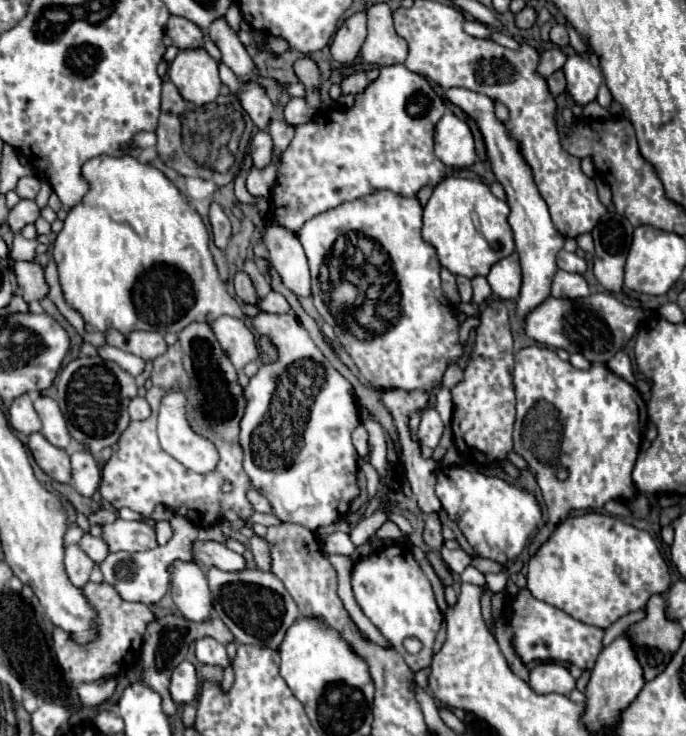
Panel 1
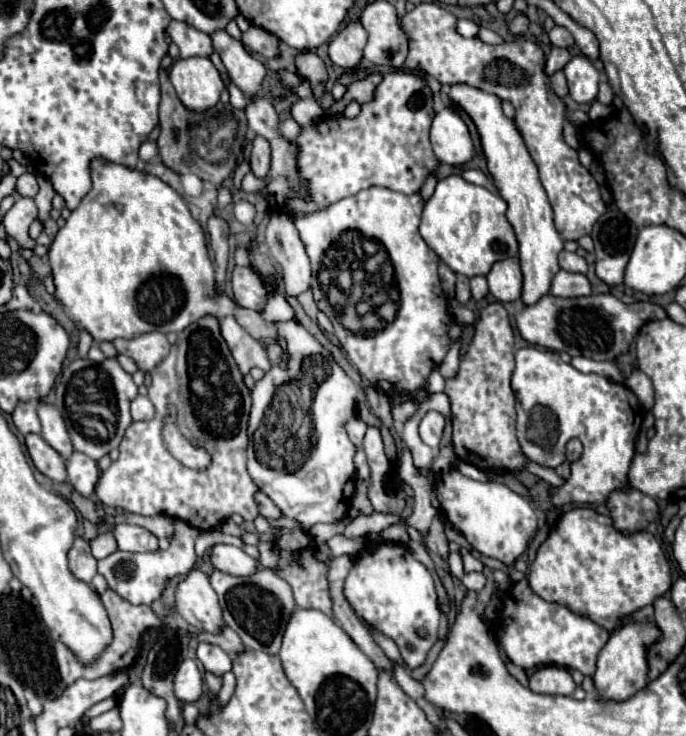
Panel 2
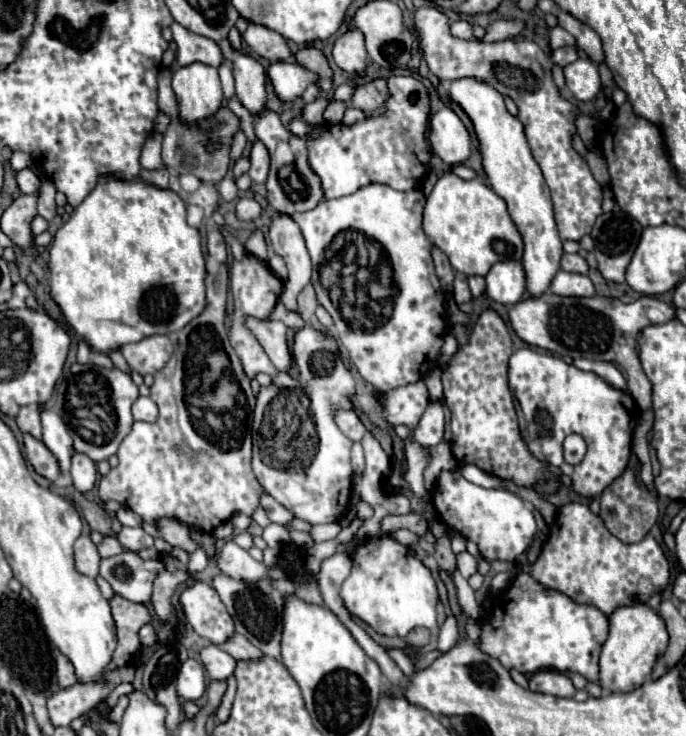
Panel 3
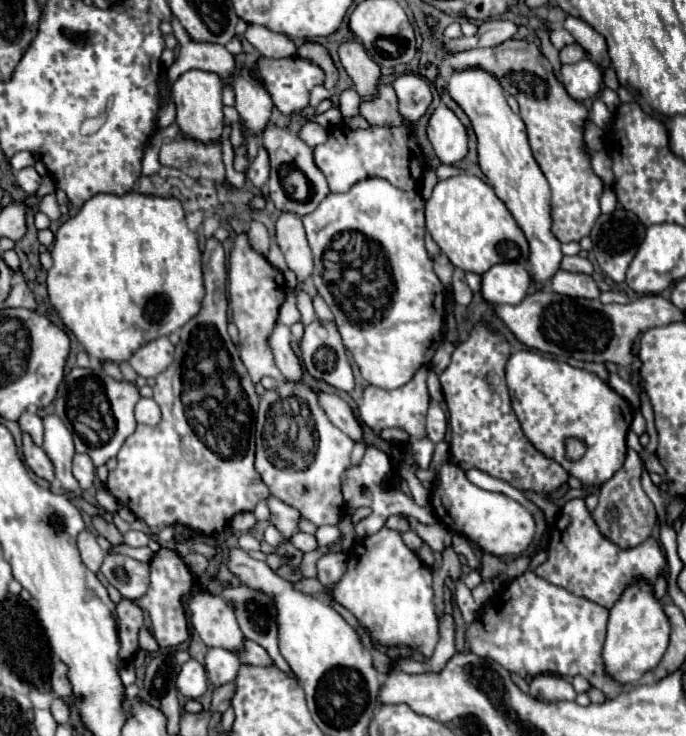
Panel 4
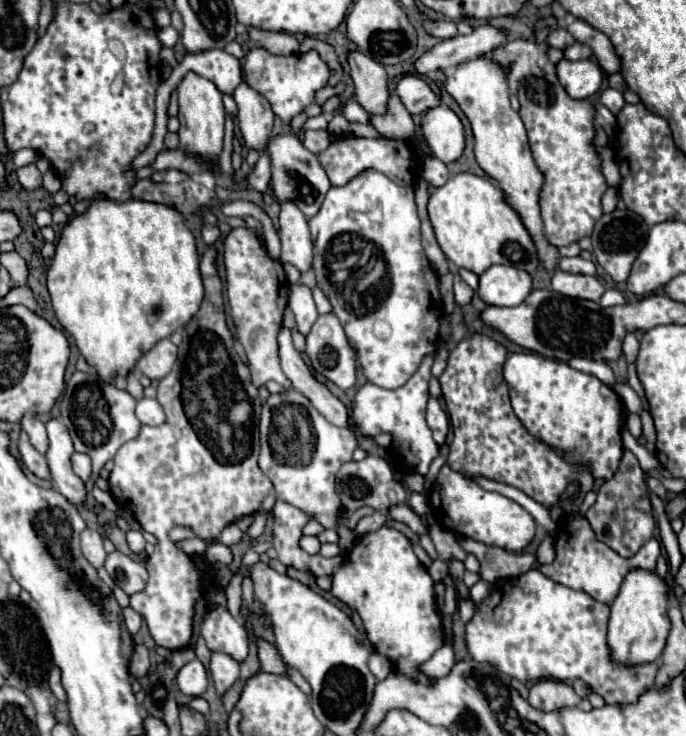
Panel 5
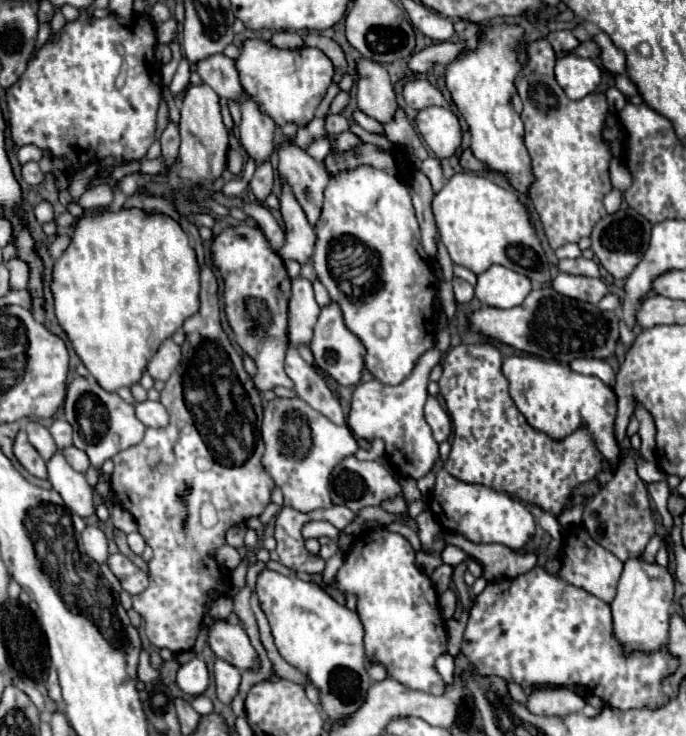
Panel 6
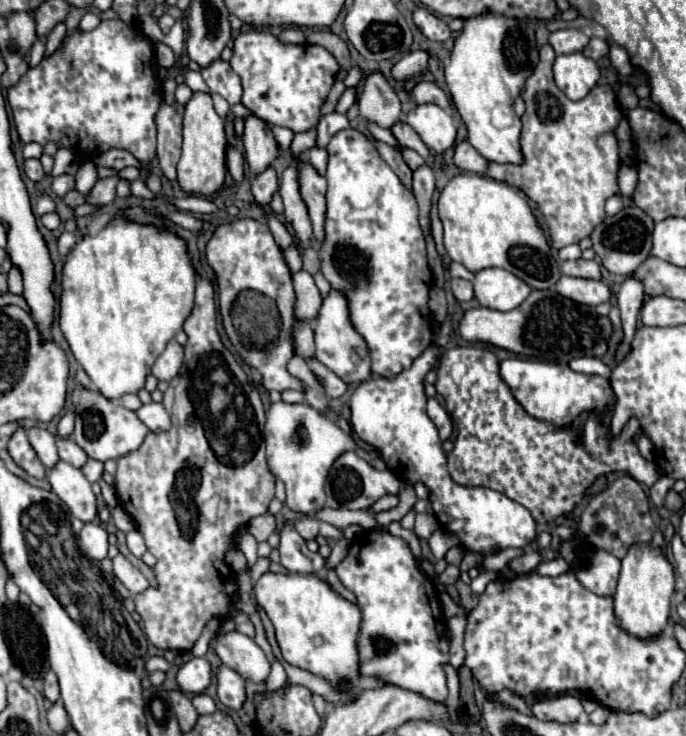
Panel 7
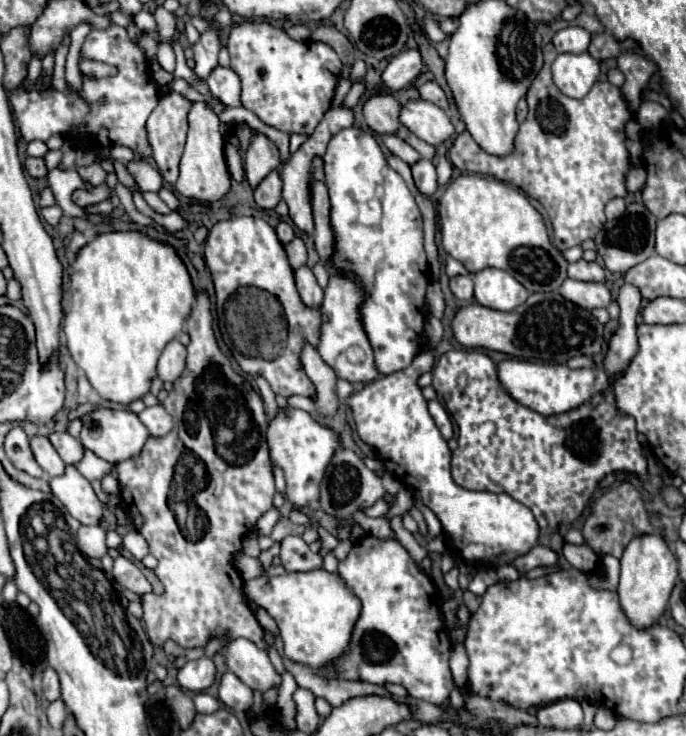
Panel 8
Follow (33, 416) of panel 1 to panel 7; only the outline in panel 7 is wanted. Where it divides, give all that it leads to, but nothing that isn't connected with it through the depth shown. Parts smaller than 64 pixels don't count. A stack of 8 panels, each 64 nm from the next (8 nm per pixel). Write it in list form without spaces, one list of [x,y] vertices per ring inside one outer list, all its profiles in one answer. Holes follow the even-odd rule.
[[[30,428],[28,430],[28,440],[30,440],[34,452],[38,454],[40,462],[44,464],[46,470],[52,470],[60,462],[58,452],[56,452],[56,438],[48,430]]]

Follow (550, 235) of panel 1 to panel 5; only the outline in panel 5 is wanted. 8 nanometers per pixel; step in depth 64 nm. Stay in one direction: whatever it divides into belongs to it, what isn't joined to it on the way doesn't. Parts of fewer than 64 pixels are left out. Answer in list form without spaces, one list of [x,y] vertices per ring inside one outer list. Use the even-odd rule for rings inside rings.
[[[486,54],[476,56],[460,66],[456,66],[454,74],[446,78],[446,90],[448,94],[458,102],[460,110],[466,114],[470,120],[472,132],[474,132],[474,156],[480,168],[494,178],[500,188],[506,194],[508,204],[520,214],[524,226],[532,234],[536,248],[538,248],[538,258],[542,260],[542,268],[552,270],[558,264],[558,250],[548,244],[544,238],[544,224],[540,218],[540,206],[538,206],[538,194],[542,188],[542,174],[534,164],[534,158],[530,154],[528,138],[524,124],[520,120],[520,114],[510,108],[510,94],[508,94],[508,66],[496,64],[492,58]]]

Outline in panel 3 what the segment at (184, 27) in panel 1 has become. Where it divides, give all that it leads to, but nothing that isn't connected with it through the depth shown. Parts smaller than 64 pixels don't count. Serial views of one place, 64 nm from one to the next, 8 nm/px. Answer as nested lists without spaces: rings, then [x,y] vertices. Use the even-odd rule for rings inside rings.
[[[176,22],[170,28],[174,34],[174,42],[178,44],[174,66],[182,68],[182,66],[188,66],[194,62],[202,62],[202,64],[218,68],[226,62],[224,54],[220,52],[220,46],[216,42],[212,42],[204,36],[198,36],[198,34],[186,30],[184,26],[176,24]]]

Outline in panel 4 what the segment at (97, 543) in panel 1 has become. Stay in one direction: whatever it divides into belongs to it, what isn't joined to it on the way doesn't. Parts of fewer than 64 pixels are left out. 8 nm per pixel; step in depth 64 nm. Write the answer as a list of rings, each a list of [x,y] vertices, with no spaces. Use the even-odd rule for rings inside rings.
[[[126,544],[114,546],[110,552],[122,552],[122,554],[126,554],[126,556],[132,556],[134,560],[140,560],[140,562],[150,562],[150,558],[152,558],[152,554],[154,554],[148,546],[144,546],[144,548],[130,548],[130,546],[126,546]]]

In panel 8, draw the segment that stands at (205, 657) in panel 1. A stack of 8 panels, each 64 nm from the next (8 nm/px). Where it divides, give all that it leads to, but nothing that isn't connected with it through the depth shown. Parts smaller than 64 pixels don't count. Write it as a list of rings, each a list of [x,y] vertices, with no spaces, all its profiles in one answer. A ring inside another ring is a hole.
[[[226,672],[220,680],[220,688],[218,688],[218,696],[220,700],[232,708],[234,712],[250,712],[252,708],[252,690],[232,672]]]

